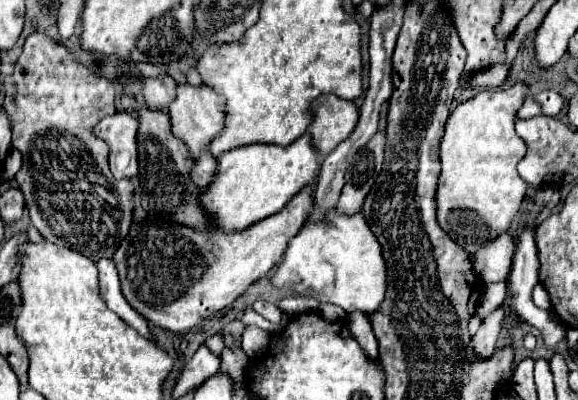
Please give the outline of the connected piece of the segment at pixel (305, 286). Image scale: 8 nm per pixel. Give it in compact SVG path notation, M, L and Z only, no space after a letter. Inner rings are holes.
M336 210L328 212L322 222L306 224L288 242L282 262L270 280L276 288L294 292L296 296L314 296L320 302L330 302L344 310L360 310L364 314L370 314L382 308L382 302L386 298L386 286L388 286L386 260L382 258L382 246L378 246L378 240L374 238L370 226L366 226L364 214L344 216L344 214L338 214Z

